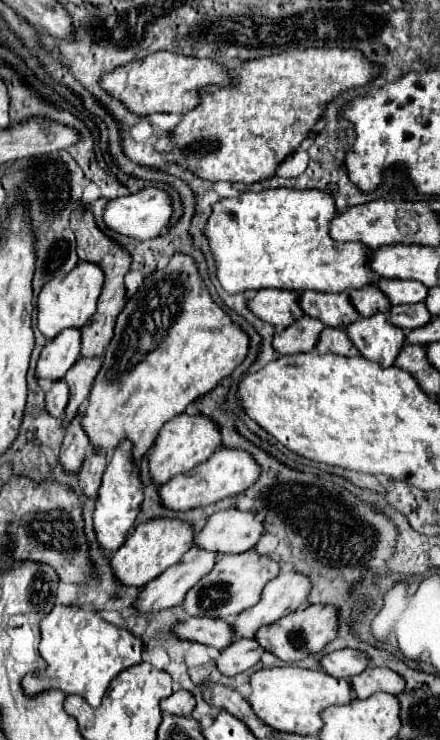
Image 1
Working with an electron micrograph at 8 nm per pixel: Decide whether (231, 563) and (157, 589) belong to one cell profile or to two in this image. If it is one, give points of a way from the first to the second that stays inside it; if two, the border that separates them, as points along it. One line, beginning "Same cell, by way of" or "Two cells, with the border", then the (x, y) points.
Two cells, with the border (180, 608), (188, 590), (200, 582), (212, 570), (213, 565), (216, 563), (217, 555)

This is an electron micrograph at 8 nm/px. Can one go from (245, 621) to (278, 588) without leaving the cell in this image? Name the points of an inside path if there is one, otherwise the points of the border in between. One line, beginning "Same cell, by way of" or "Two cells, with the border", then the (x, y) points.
Same cell, by way of (264, 607)

